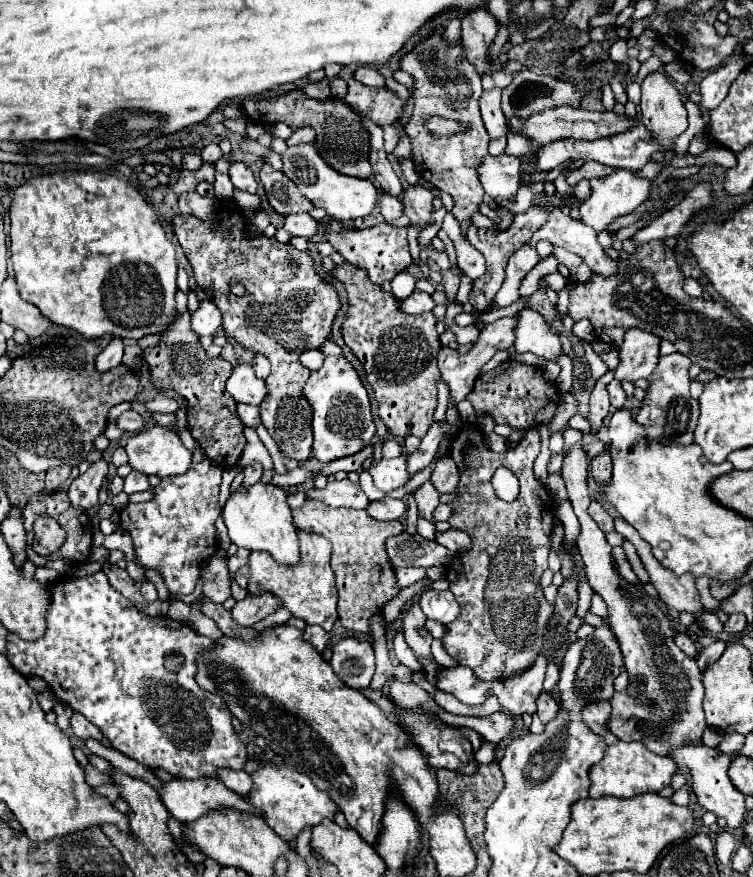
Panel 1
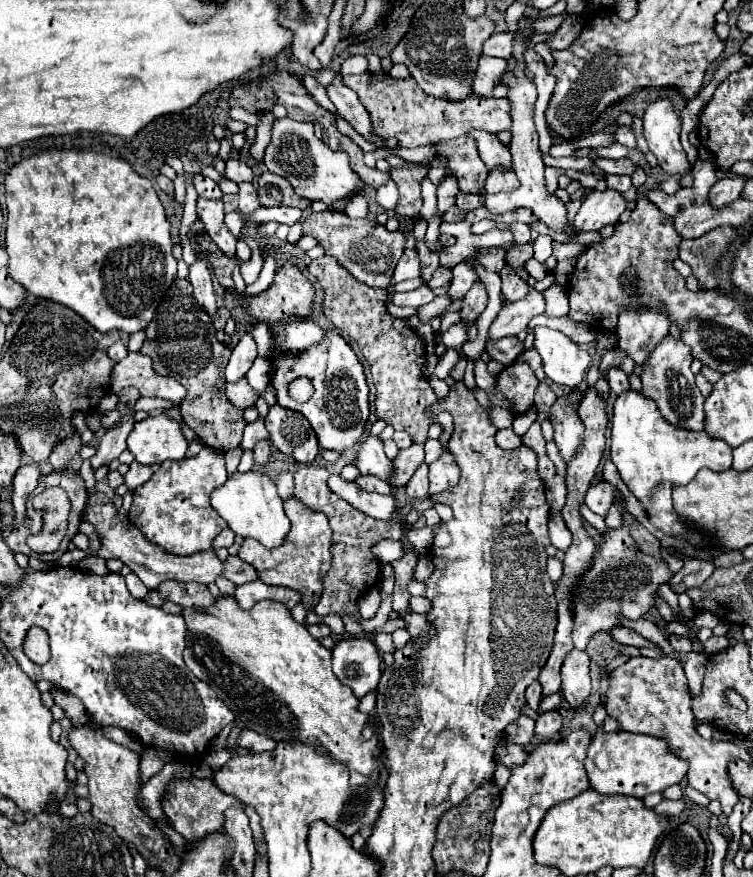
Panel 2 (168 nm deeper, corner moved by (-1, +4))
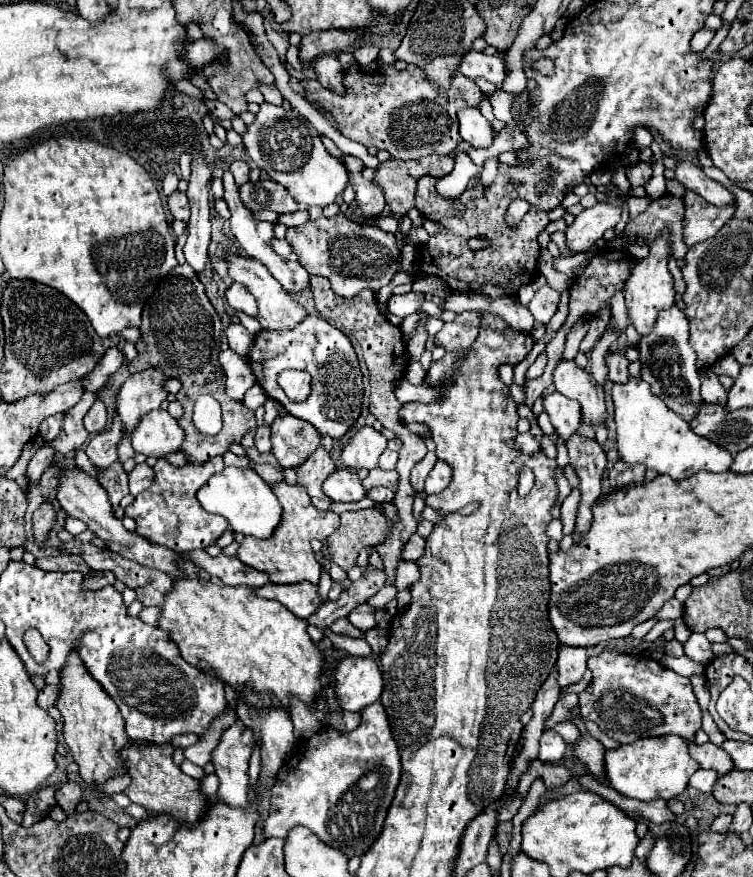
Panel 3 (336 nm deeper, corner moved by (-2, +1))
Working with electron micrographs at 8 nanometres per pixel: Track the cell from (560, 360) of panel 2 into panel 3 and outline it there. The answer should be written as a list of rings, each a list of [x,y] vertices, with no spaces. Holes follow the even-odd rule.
[[[561,357],[555,371],[553,371],[555,389],[571,399],[577,399],[583,407],[583,421],[591,423],[605,423],[605,395],[603,387],[599,387],[593,377],[577,367],[573,359]]]

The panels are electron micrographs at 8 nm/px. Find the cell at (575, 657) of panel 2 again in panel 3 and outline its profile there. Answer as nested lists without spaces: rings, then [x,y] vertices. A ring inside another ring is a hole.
[[[561,645],[559,647],[559,659],[557,659],[559,685],[567,687],[567,685],[579,683],[587,671],[587,659],[589,659],[587,649]]]

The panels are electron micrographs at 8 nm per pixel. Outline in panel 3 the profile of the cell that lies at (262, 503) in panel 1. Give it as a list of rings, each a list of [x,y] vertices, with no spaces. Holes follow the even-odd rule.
[[[225,467],[221,473],[213,475],[197,491],[197,499],[205,511],[225,517],[233,531],[251,535],[257,539],[269,539],[275,533],[277,525],[281,523],[281,515],[283,515],[283,509],[273,493],[273,489],[249,467],[245,467],[245,469]]]

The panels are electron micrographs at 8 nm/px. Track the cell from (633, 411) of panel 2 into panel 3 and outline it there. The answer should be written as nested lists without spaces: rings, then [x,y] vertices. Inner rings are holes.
[[[631,377],[625,385],[613,385],[615,403],[615,425],[617,425],[617,449],[623,463],[635,467],[645,465],[659,475],[669,475],[673,479],[687,479],[697,471],[723,473],[729,471],[733,457],[723,447],[697,435],[689,423],[685,423],[677,413],[673,413],[645,383],[643,379]]]

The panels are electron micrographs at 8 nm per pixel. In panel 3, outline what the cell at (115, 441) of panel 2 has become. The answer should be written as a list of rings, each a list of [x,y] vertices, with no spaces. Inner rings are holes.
[[[147,369],[131,375],[123,383],[117,395],[117,413],[121,417],[123,435],[131,435],[141,417],[153,409],[159,409],[167,397],[167,391],[161,391],[159,387],[165,379],[167,375],[163,375],[159,369]]]

